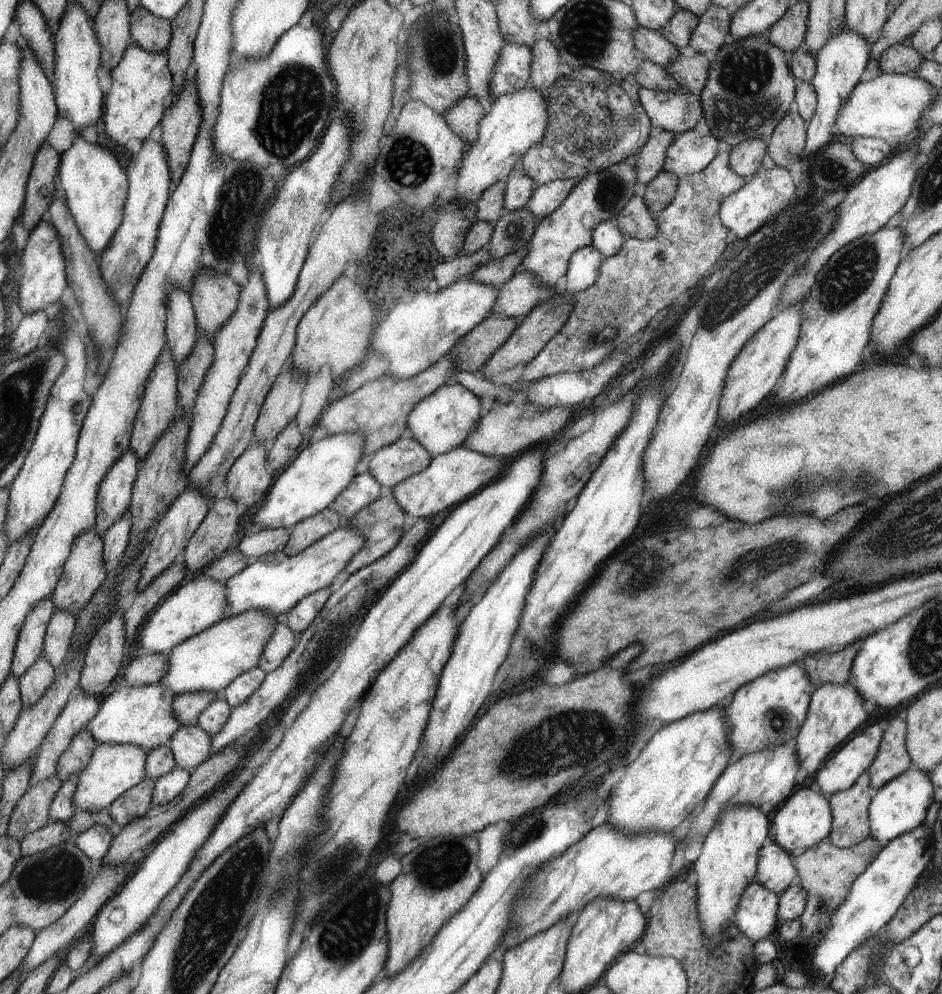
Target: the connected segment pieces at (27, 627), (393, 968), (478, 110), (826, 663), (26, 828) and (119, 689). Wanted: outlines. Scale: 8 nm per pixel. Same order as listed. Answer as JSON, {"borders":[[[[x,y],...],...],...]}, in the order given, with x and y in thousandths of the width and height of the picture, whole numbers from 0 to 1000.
{"borders":[[[[54,602],[44,604],[25,625],[16,650],[15,666],[12,668],[12,679],[17,684],[20,685],[20,682],[45,660],[50,630],[58,615],[58,608]]],[[[480,841],[461,843],[454,849],[446,849],[433,861],[427,863],[427,877],[413,889],[414,909],[411,913],[411,938],[413,956],[409,982],[423,982],[444,961],[462,945],[465,937],[504,900],[513,888],[507,873],[508,853],[503,842],[480,843]]],[[[502,97],[490,98],[477,112],[471,114],[479,129],[498,147],[507,141],[508,123],[517,113],[514,108]]],[[[911,643],[895,655],[882,659],[872,659],[870,657],[858,659],[850,665],[851,670],[860,678],[860,684],[866,692],[877,687],[897,689],[903,682],[907,664],[915,651],[916,644]]],[[[57,781],[50,786],[32,791],[29,797],[25,797],[24,804],[17,809],[7,841],[21,846],[28,839],[46,834],[54,826],[52,813],[66,790],[67,787]]],[[[132,681],[123,683],[123,692],[106,704],[102,720],[93,728],[99,741],[113,748],[141,748],[156,756],[178,751],[186,736],[195,729],[186,717],[186,700],[174,688],[140,690]]]]}

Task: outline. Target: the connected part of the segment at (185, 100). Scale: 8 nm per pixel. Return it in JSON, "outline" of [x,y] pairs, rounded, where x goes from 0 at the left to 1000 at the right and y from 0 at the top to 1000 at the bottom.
{"outline":[[[208,80],[199,81],[196,87],[187,94],[184,100],[180,101],[173,116],[172,121],[172,145],[178,157],[178,167],[183,177],[183,191],[194,179],[195,172],[201,164],[203,153],[207,147],[207,141],[210,139],[211,129],[215,123],[214,103],[211,101],[210,85]]]}

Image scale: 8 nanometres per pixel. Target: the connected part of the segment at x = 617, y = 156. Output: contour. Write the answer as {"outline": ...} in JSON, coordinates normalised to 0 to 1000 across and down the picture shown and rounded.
{"outline":[[[627,67],[608,70],[605,78],[603,75],[597,77],[594,95],[582,91],[584,128],[573,145],[568,145],[554,159],[555,173],[573,186],[589,180],[615,180],[621,176],[639,173],[651,165],[665,161],[667,157],[673,157],[687,144],[692,134],[691,130],[694,129],[678,101],[677,87],[673,82],[666,79],[656,80],[644,72],[637,72]]]}

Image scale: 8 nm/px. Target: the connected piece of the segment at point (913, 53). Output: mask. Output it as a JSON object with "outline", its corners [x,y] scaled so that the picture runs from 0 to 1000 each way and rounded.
{"outline":[[[964,43],[949,44],[936,52],[933,72],[970,76],[981,60],[981,56]]]}

